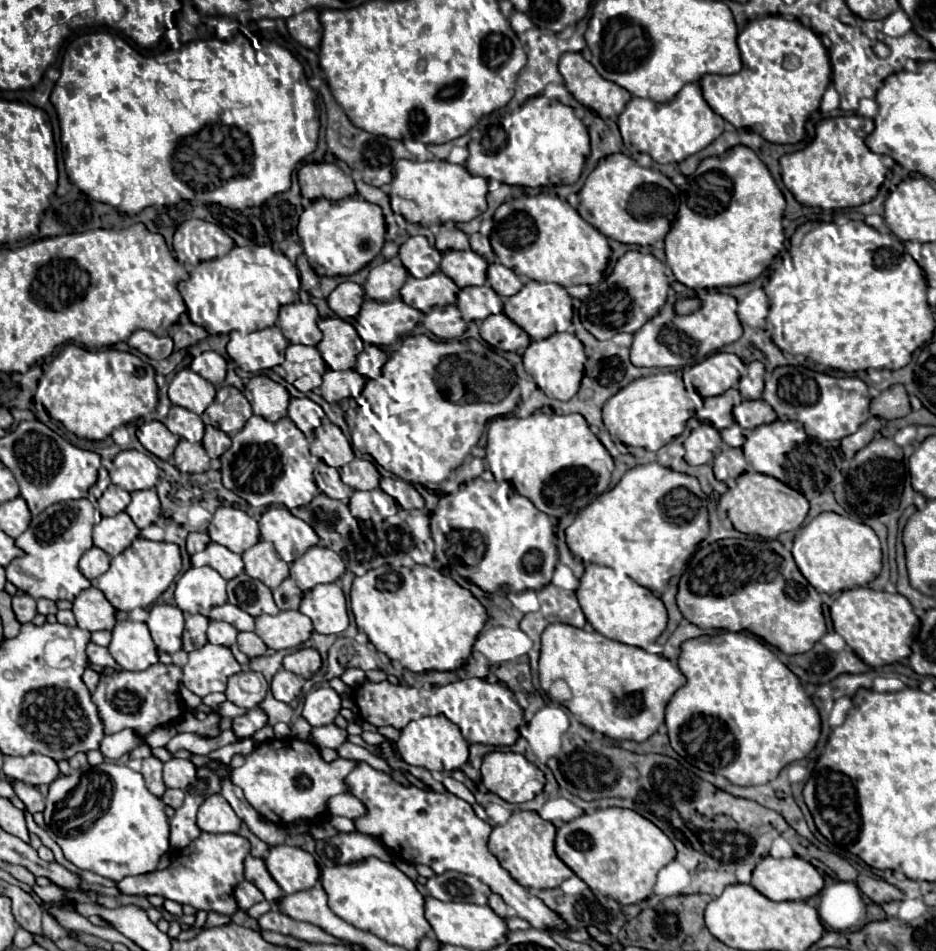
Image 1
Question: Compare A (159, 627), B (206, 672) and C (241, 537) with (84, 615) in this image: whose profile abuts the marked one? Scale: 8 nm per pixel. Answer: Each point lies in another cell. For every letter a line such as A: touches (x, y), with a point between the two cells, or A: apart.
A: apart
B: apart
C: apart

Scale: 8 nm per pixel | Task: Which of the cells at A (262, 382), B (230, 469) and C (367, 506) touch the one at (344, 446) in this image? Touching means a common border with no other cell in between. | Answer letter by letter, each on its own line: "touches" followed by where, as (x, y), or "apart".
A: apart
B: touches (309, 448)
C: apart

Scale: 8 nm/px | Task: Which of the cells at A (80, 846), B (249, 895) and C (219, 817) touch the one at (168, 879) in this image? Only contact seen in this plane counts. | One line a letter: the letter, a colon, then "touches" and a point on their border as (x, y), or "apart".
A: touches (137, 874)
B: touches (234, 895)
C: touches (219, 833)

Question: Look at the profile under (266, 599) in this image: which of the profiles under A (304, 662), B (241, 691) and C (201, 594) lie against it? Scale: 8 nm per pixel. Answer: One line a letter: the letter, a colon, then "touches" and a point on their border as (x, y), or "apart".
A: apart
B: apart
C: touches (226, 591)

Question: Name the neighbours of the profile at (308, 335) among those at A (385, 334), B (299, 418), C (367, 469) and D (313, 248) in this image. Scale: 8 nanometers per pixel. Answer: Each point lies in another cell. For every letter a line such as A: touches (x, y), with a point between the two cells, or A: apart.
A: apart
B: apart
C: apart
D: apart

